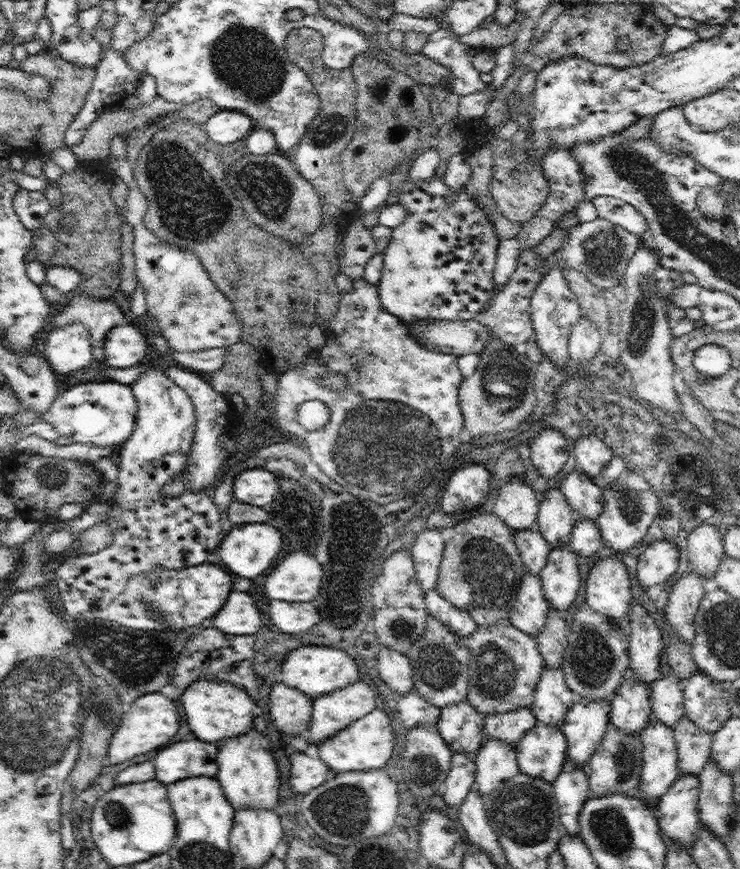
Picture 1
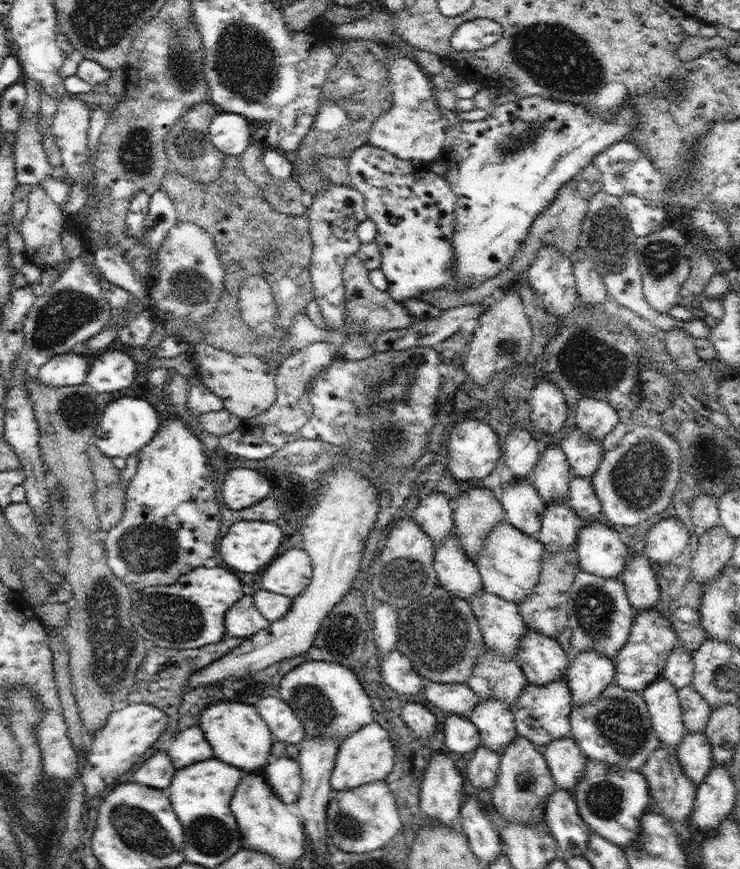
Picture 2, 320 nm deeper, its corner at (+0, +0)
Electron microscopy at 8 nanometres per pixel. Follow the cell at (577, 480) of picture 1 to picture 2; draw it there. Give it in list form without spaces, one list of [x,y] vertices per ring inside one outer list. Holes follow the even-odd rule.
[[[578,427],[560,445],[575,478],[591,478],[605,454],[603,444],[586,436]]]

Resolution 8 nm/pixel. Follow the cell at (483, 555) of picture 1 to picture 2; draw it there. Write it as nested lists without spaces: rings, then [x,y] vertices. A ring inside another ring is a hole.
[[[472,488],[462,492],[455,500],[454,536],[458,537],[467,557],[475,564],[485,538],[505,519],[498,491],[489,488]]]

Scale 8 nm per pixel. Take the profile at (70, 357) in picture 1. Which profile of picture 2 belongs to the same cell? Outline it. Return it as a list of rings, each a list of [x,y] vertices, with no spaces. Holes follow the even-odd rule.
[[[79,348],[54,355],[43,364],[35,380],[46,386],[74,386],[85,383],[89,371],[86,353]]]

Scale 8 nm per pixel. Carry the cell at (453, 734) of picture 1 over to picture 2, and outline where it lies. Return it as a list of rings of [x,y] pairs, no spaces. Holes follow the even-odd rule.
[[[424,682],[424,687],[423,694],[427,700],[450,715],[454,713],[468,715],[481,701],[466,683],[446,685]]]

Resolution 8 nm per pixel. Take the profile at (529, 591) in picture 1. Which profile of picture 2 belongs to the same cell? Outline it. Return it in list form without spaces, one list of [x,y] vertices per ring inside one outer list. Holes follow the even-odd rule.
[[[504,519],[485,538],[476,565],[481,574],[483,589],[504,601],[521,605],[534,592],[540,576],[545,546],[533,536],[520,532]]]

